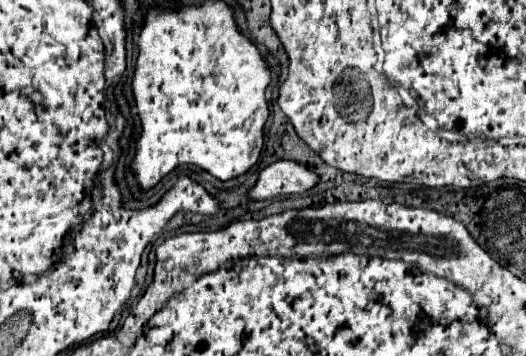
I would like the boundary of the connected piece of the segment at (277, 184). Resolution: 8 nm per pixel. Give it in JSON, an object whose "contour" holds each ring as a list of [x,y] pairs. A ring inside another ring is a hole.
{"contour":[[[279,160],[259,174],[259,182],[251,190],[253,200],[269,200],[281,194],[301,194],[319,184],[319,174],[299,162]]]}

